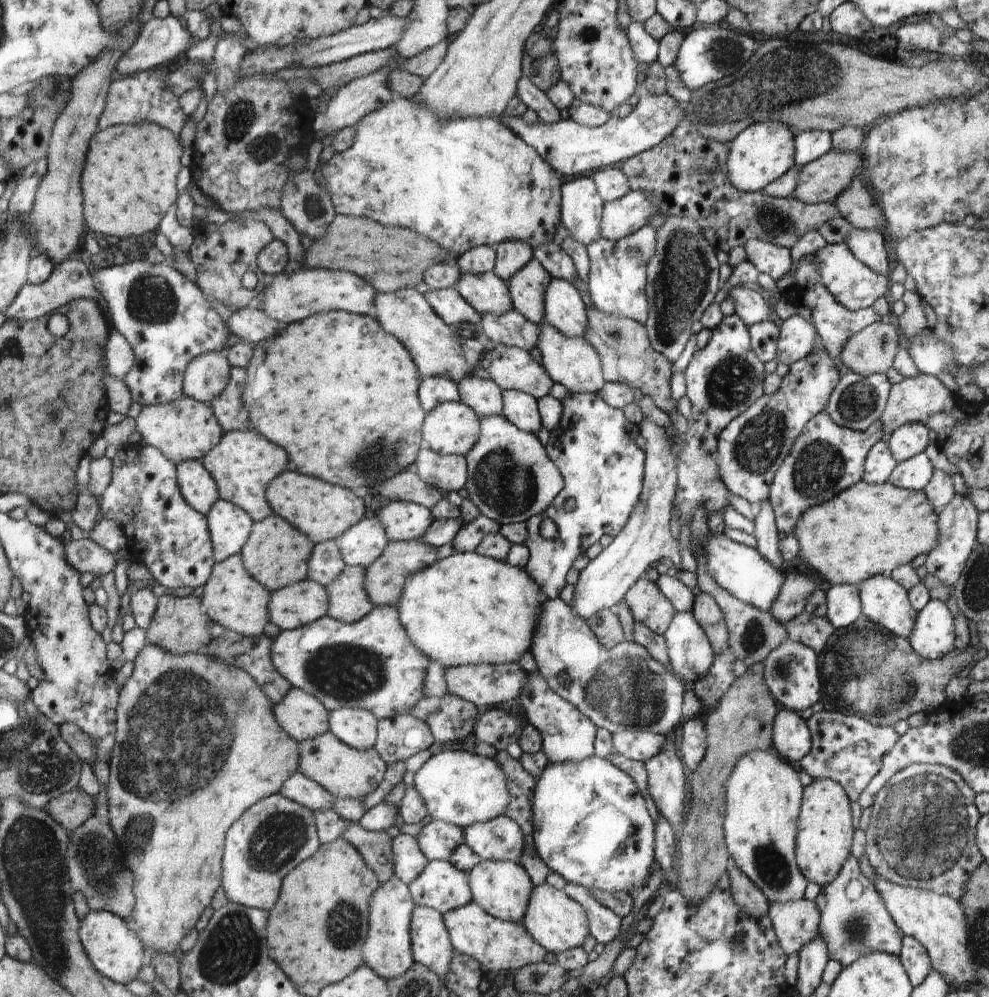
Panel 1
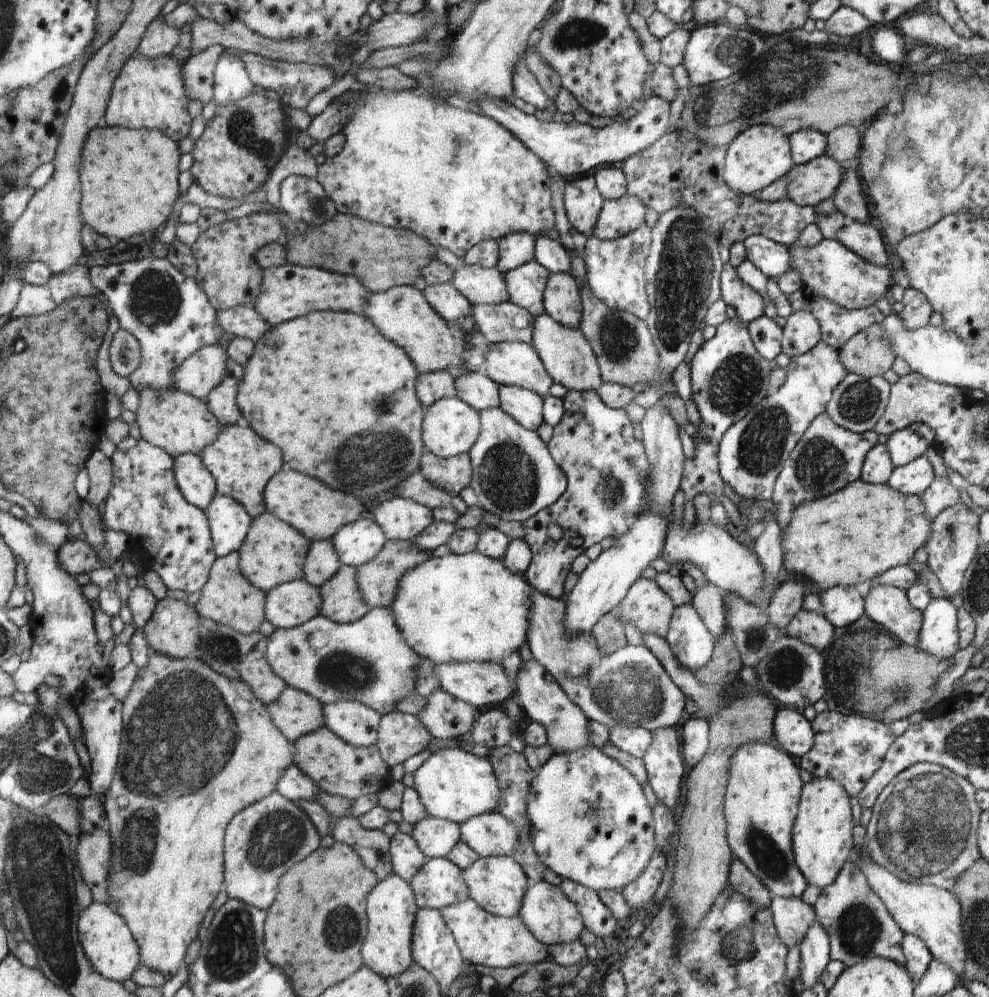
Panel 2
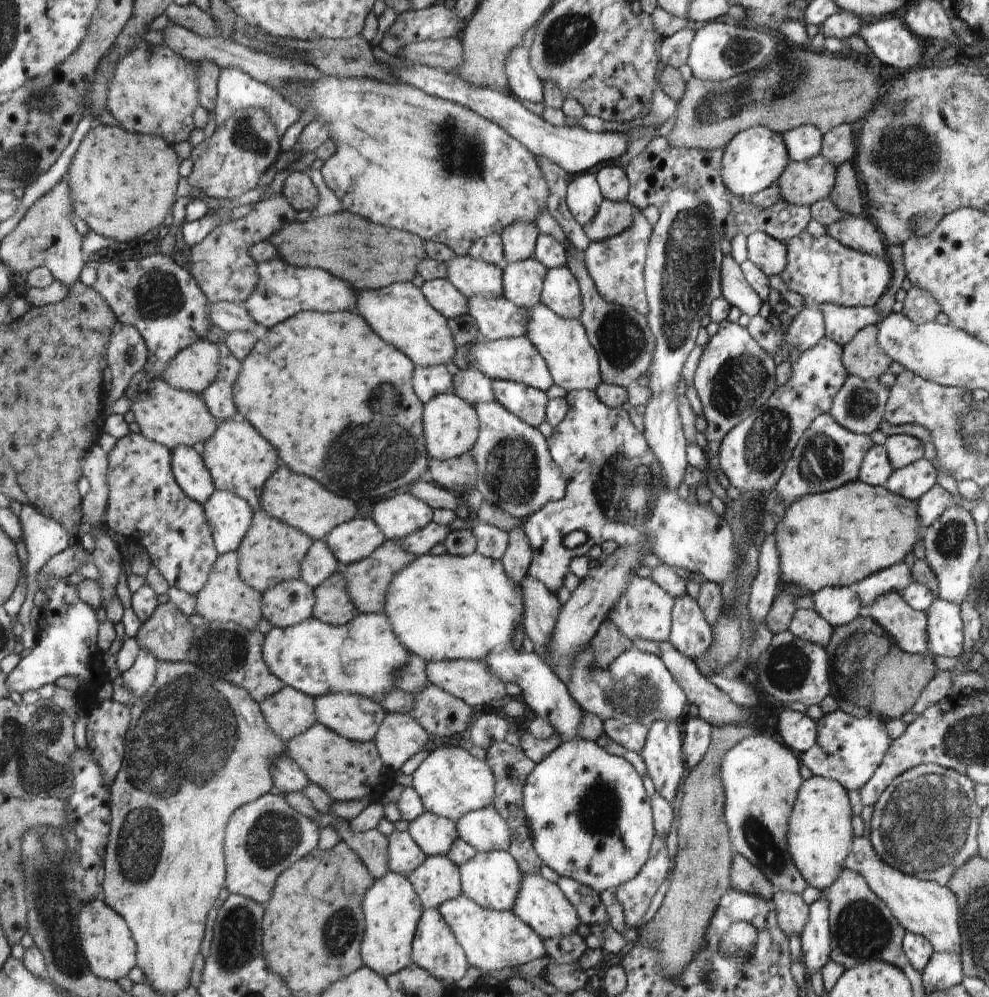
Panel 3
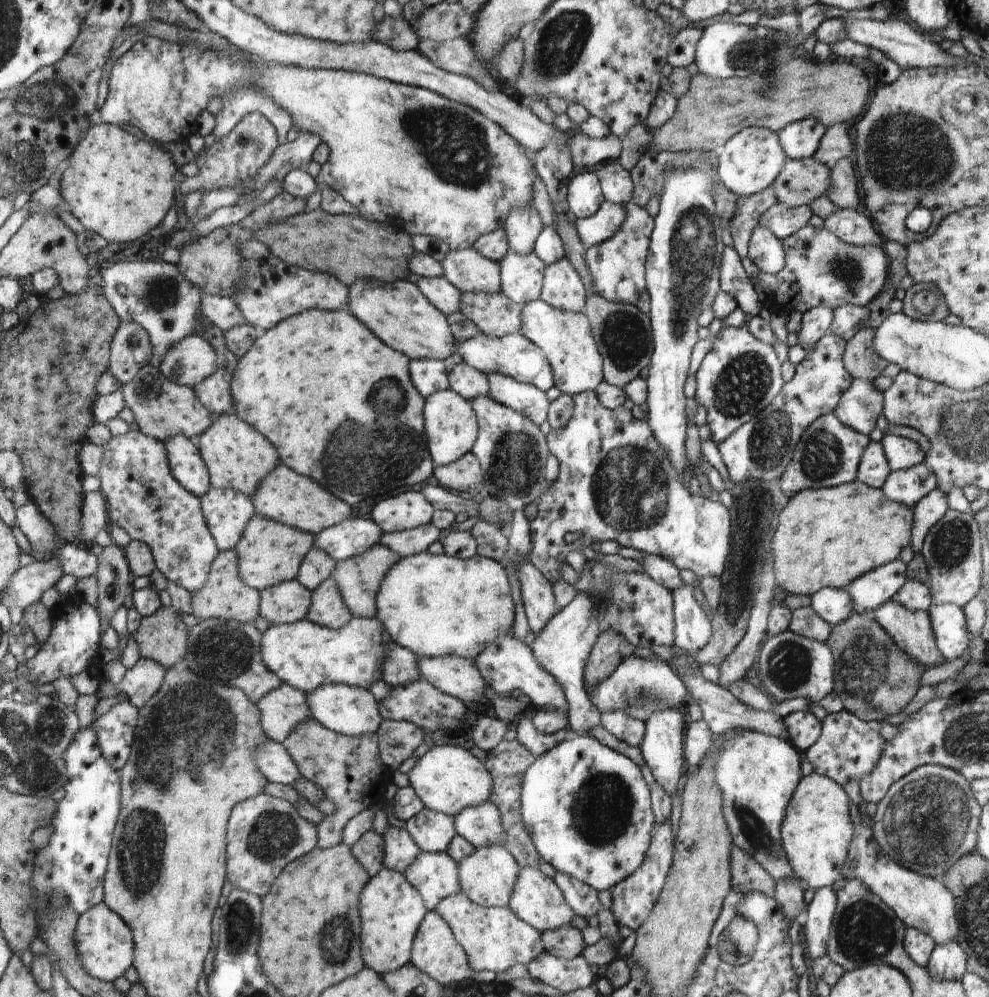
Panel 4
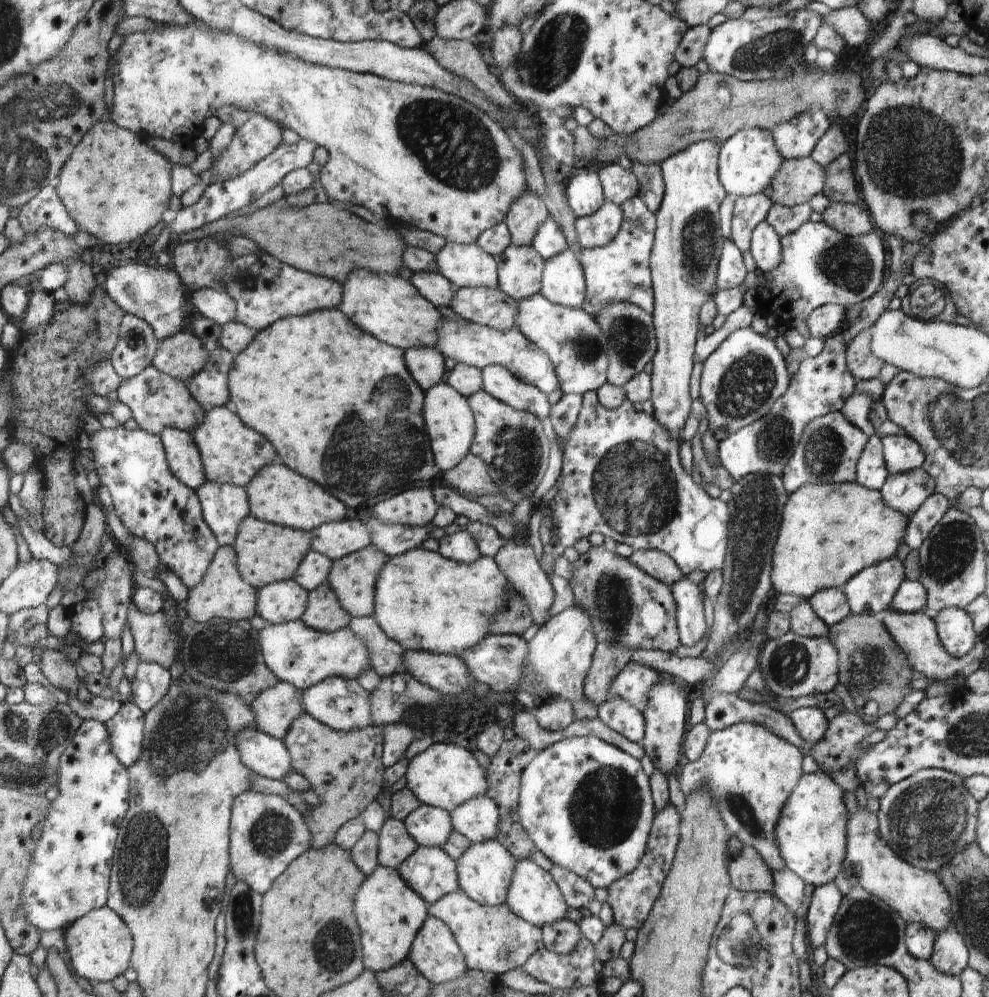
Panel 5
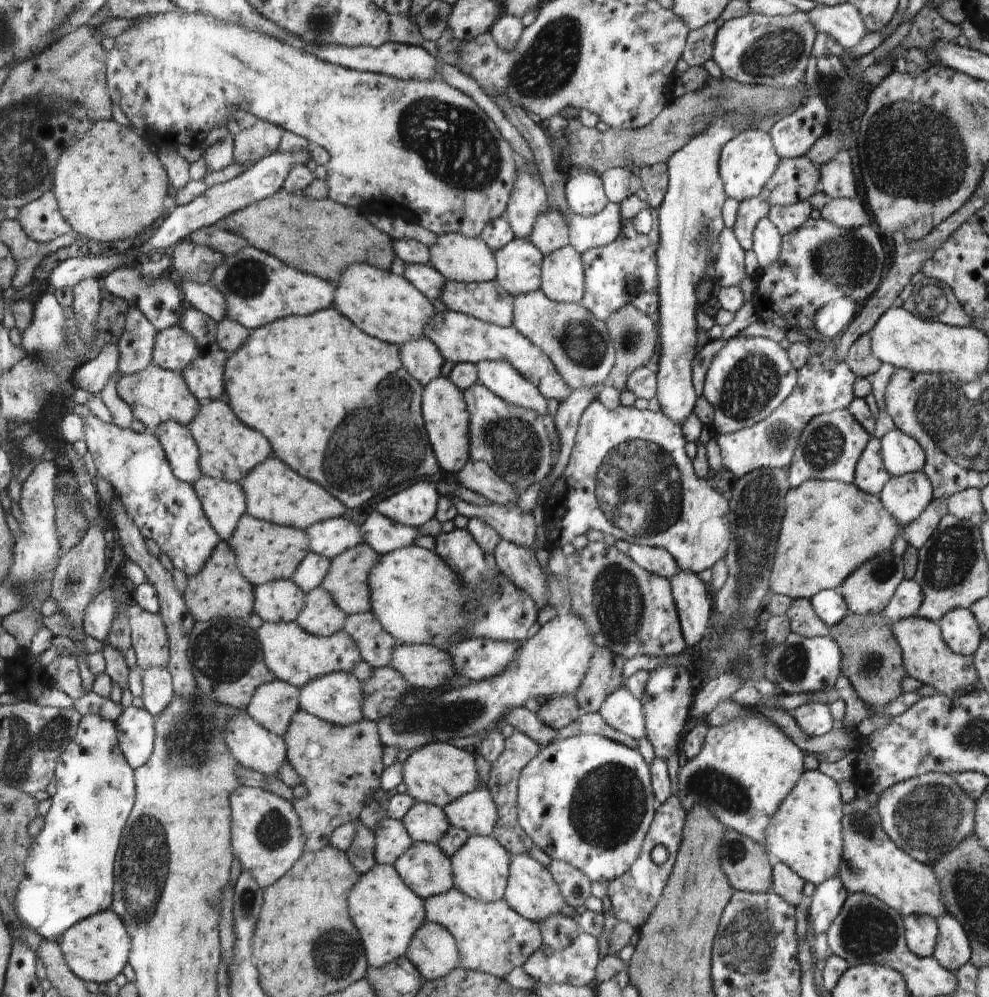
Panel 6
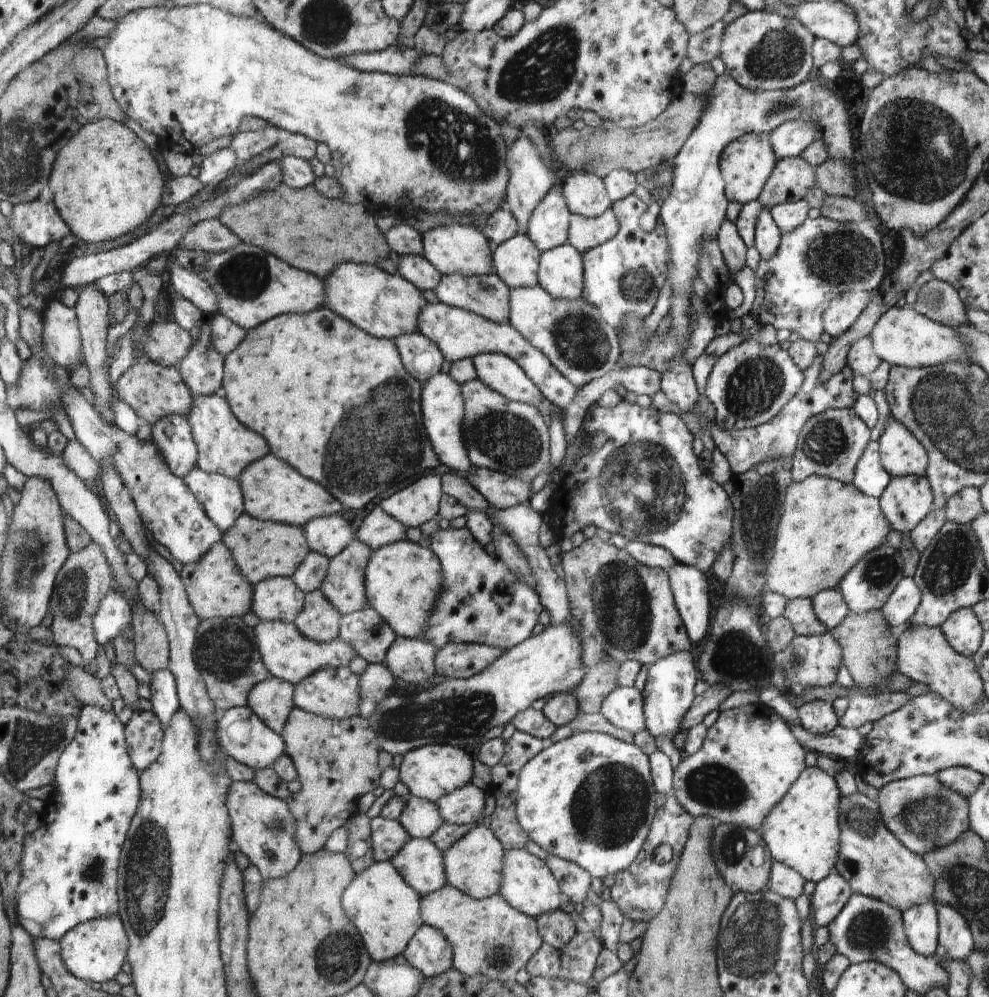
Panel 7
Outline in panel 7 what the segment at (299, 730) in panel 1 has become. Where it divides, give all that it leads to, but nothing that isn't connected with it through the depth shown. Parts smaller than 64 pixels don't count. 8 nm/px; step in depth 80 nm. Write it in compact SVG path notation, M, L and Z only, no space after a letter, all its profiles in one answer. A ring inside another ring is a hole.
M276 677L263 680L250 692L250 707L268 728L281 733L294 710L295 685Z

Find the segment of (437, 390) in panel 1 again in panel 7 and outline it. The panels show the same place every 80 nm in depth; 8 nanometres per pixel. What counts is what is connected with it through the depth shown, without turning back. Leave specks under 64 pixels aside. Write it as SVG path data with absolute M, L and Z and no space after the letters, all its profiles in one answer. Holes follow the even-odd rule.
M408 333L395 338L402 361L416 380L426 382L431 376L440 373L445 358L440 349L422 333Z

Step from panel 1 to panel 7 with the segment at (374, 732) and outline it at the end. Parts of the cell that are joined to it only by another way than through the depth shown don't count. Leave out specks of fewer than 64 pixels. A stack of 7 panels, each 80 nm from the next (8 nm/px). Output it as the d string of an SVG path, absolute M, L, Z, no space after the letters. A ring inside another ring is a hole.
M349 667L320 669L295 684L294 706L329 719L342 720L359 714L362 693L359 676Z

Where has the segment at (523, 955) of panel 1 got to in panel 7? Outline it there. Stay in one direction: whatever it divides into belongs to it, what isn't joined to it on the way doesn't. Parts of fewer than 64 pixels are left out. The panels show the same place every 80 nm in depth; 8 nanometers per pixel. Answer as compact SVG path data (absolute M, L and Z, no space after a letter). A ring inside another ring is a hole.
M452 885L422 897L423 924L440 929L450 941L454 952L454 967L461 973L484 975L490 980L514 981L514 975L544 946L538 931L538 920L520 912L502 895L485 899L469 897Z

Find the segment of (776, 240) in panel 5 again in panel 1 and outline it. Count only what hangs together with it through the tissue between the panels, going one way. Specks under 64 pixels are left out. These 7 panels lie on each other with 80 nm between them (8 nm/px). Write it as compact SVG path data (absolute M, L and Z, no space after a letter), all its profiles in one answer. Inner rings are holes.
M752 239L744 246L747 260L752 262L758 272L766 272L777 282L790 270L792 259L790 249L763 240Z

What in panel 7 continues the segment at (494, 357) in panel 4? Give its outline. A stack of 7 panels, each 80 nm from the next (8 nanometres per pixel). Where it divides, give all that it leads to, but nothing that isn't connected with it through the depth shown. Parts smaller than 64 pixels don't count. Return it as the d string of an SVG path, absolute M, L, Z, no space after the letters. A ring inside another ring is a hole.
M429 303L419 316L418 327L418 332L434 342L445 360L449 360L451 363L462 359L472 359L482 353L500 353L509 356L531 377L531 380L543 391L545 398L560 410L572 402L579 389L567 377L564 377L551 361L547 360L547 356L540 352L540 349L532 345L509 322L500 324L466 309L444 303Z

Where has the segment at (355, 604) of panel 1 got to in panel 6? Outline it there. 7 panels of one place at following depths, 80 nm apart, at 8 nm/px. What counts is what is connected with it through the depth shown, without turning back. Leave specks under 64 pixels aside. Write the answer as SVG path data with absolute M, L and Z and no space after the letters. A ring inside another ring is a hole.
M318 586L306 593L305 607L295 621L309 633L329 637L343 630L347 615L331 594L323 586Z

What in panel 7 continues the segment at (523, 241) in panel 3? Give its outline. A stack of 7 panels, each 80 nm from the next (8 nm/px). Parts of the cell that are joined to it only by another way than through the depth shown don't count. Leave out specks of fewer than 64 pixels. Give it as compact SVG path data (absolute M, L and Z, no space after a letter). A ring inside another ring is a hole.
M521 136L514 143L509 142L507 147L507 167L510 169L510 182L507 186L506 202L518 221L519 234L527 234L531 216L534 210L542 202L548 191L554 186L556 176L561 175L557 168L550 168L542 158L536 144L531 137Z

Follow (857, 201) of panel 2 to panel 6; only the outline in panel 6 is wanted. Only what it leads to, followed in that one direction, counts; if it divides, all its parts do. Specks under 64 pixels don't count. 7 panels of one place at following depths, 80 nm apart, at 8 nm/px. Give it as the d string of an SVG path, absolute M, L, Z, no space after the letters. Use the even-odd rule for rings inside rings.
M843 148L830 162L820 167L823 176L821 190L831 199L857 199L854 173L848 150Z

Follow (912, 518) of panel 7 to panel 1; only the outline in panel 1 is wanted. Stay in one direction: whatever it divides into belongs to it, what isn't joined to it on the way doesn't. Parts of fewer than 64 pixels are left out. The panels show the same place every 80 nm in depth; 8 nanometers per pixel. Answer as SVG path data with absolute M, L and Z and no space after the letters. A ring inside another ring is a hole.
M925 452L897 463L890 475L890 484L911 491L923 490L929 483L932 473L935 471L931 460Z

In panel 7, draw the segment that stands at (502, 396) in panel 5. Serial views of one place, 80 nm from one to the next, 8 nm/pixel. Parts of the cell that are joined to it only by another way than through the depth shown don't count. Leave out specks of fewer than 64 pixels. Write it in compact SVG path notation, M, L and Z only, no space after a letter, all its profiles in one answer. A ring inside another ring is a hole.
M482 353L472 358L477 378L488 388L502 393L508 400L532 405L541 404L541 389L520 365L500 353Z

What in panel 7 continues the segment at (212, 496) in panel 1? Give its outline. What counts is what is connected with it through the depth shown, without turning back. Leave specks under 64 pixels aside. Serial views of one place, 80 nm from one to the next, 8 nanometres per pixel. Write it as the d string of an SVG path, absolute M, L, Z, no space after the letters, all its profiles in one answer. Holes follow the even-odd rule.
M172 415L163 418L153 426L152 440L176 476L184 479L199 466L199 444L188 417Z

